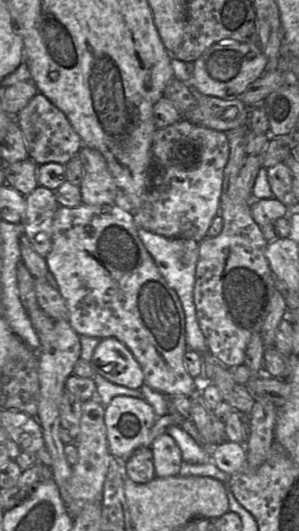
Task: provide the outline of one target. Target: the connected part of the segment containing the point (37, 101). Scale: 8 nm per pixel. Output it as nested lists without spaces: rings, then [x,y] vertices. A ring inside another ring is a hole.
[[[39,91],[18,112],[16,121],[23,133],[29,157],[37,165],[49,162],[65,165],[83,146],[66,115]]]

